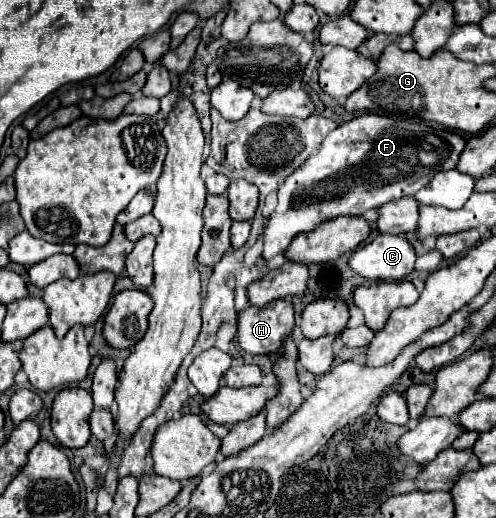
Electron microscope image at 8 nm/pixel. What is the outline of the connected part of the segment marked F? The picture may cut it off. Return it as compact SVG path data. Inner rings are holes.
M367 113L339 125L335 131L331 131L329 137L325 137L321 149L315 155L311 155L299 169L295 169L279 187L277 207L271 213L269 223L265 227L261 259L271 261L275 255L285 253L295 235L313 231L323 221L331 221L339 215L361 215L367 209L381 207L405 195L415 195L421 187L425 187L431 181L431 177L437 171L447 171L457 165L459 155L465 149L463 143L465 137L455 131L449 131L447 127L433 125L433 123L429 125L429 123L397 121L375 113Z

